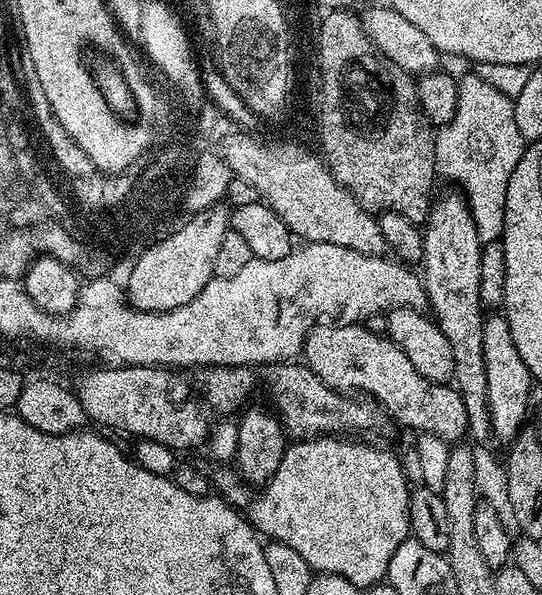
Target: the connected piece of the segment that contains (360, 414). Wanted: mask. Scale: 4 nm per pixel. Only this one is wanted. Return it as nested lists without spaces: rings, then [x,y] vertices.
[[[281,362],[265,365],[262,378],[270,390],[275,411],[281,418],[285,433],[294,440],[311,439],[321,435],[344,436],[346,432],[384,432],[390,418],[376,400],[337,391],[324,382],[307,365],[300,362]]]

